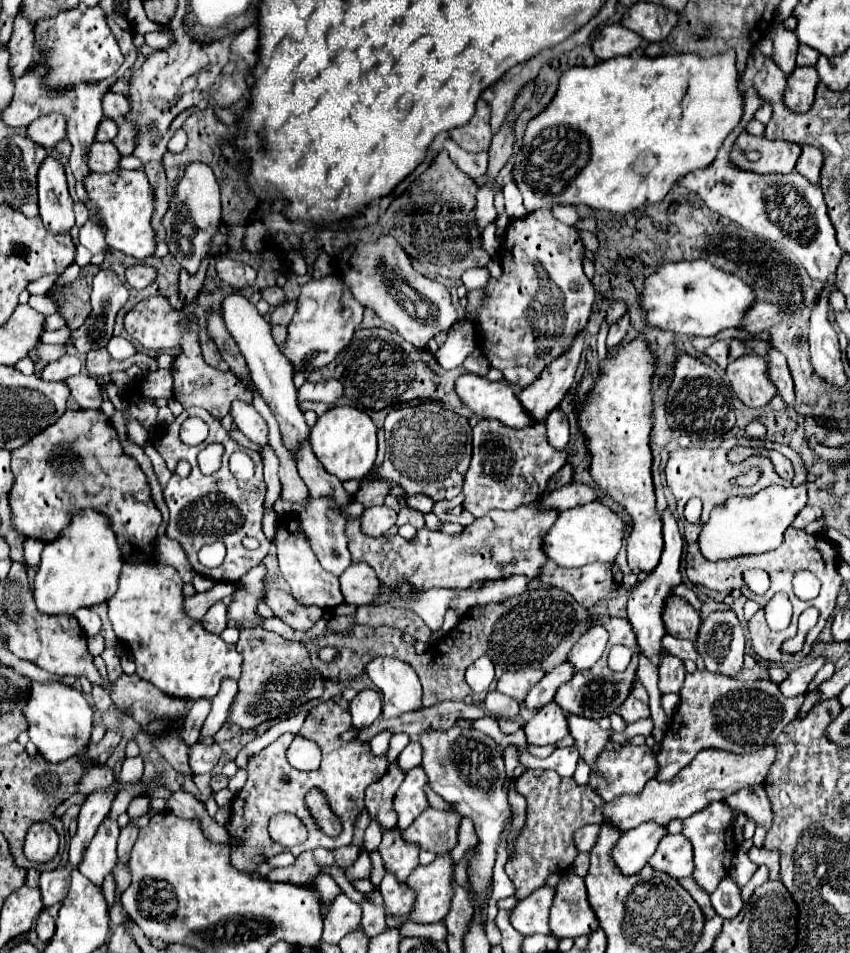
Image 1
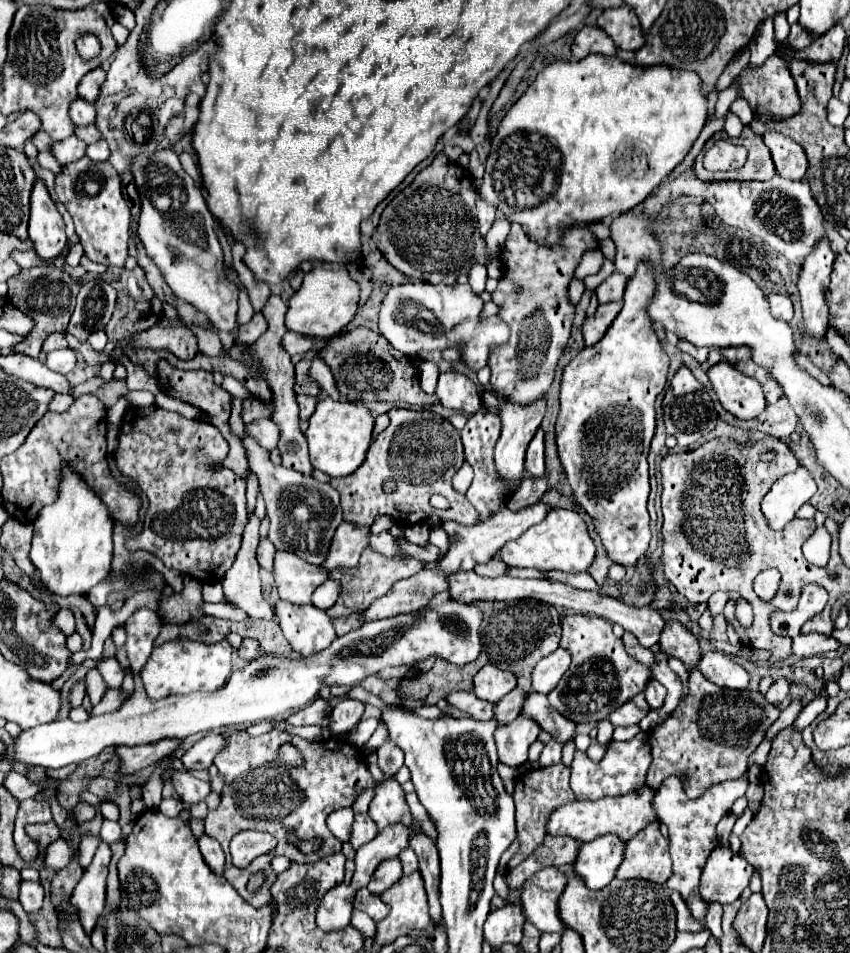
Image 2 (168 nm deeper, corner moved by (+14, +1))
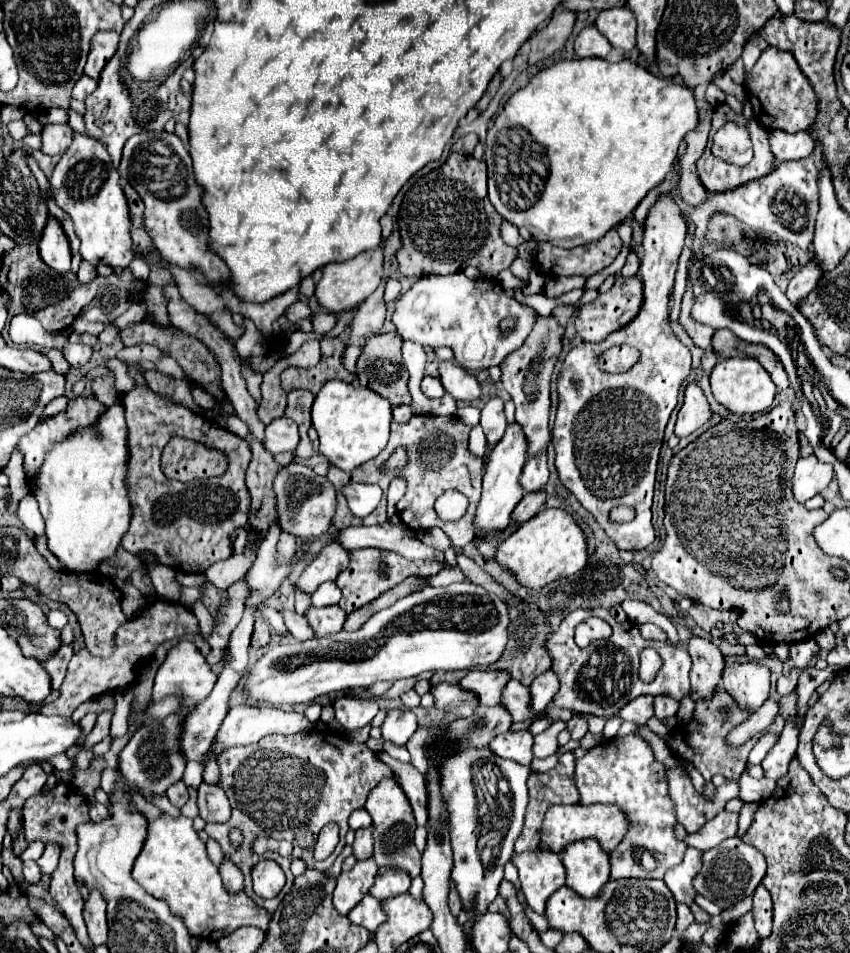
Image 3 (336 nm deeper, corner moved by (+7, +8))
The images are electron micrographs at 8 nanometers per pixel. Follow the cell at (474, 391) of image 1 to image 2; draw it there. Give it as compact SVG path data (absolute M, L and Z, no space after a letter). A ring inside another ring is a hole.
M459 371L441 373L435 395L441 401L441 405L447 409L457 409L465 413L475 413L483 409L477 385Z

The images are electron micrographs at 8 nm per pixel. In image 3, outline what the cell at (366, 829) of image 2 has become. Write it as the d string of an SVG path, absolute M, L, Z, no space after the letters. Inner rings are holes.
M372 826L368 828L360 828L356 830L356 838L354 838L354 856L358 860L366 860L372 856L372 846L374 846L374 834L372 834Z

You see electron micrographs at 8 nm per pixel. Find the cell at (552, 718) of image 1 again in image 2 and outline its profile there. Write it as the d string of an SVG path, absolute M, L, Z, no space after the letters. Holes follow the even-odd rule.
M517 717L513 723L495 731L493 739L497 743L499 761L507 767L521 767L527 763L527 749L539 735L537 723L533 719Z

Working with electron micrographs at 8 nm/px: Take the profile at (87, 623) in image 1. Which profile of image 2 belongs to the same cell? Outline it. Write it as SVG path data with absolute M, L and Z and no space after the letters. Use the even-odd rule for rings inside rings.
M59 609L55 613L55 619L53 621L55 621L55 627L61 629L65 635L75 633L75 617L73 617L73 613L69 609Z

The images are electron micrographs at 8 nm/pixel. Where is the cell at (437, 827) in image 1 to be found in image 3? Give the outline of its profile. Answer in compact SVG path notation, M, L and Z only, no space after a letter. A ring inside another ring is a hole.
M358 860L356 866L350 872L342 872L336 880L336 890L334 890L334 908L342 914L348 916L348 912L364 898L364 894L372 888L374 878L378 872L376 860Z

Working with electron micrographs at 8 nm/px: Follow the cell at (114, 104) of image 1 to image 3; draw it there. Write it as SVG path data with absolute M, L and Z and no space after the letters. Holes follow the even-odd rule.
M98 32L92 38L88 62L86 62L86 68L84 68L86 76L92 76L94 80L100 78L100 72L104 70L104 64L108 64L108 60L116 54L118 38L120 36L116 32Z

